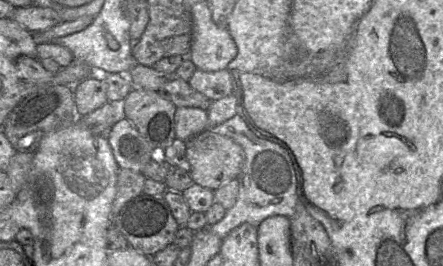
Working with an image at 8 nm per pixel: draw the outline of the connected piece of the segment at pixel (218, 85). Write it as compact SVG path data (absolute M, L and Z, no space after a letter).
M196 69L188 83L194 90L202 93L212 102L233 93L232 77L227 69L214 72Z

